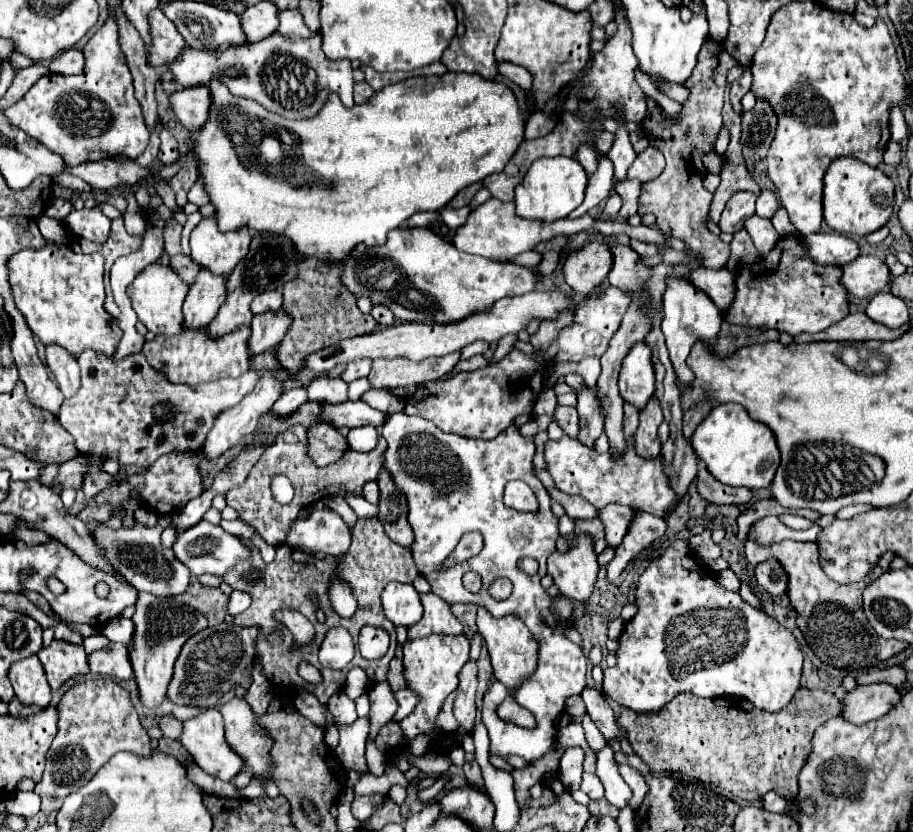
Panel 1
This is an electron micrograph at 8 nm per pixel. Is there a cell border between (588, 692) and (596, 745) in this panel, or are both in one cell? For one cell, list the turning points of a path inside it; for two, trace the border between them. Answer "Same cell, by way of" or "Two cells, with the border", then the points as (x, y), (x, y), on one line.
Two cells, with the border (587, 713), (607, 740)

